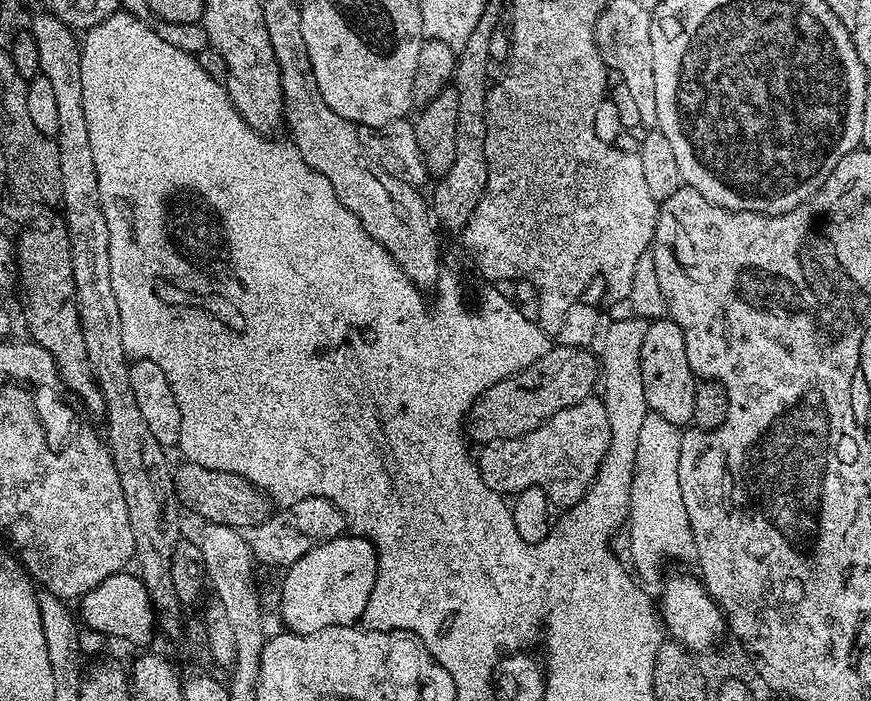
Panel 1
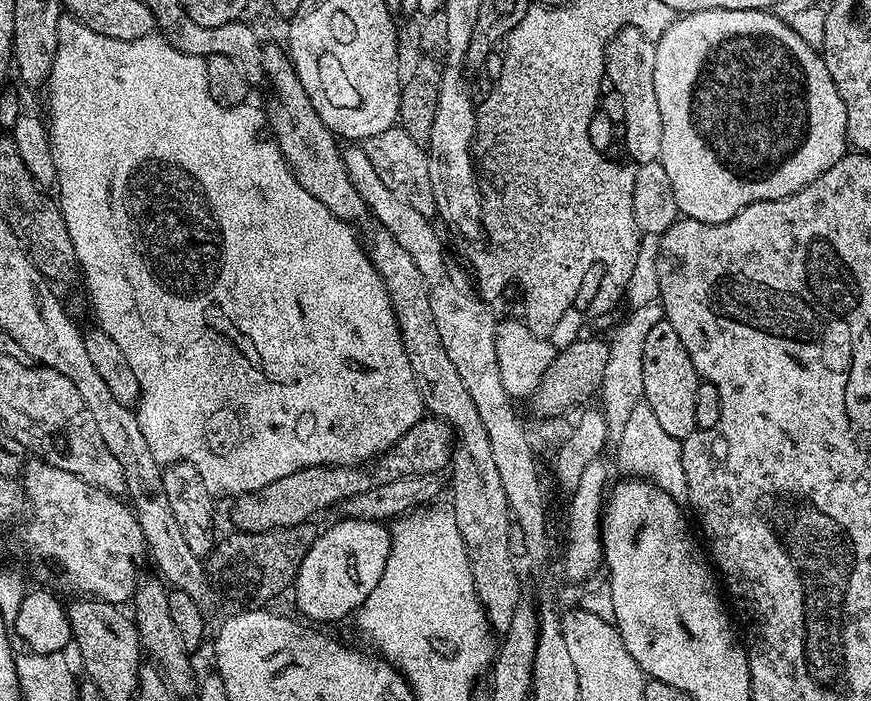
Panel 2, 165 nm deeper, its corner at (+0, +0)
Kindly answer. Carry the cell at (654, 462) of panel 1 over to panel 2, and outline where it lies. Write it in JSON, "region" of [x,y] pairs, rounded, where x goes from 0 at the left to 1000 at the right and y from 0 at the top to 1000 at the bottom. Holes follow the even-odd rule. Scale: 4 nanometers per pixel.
{"region":[[[736,573],[723,585],[723,596],[719,596],[719,609],[714,612],[708,633],[707,656],[721,672],[722,680],[743,685],[751,695],[758,695],[780,720],[790,719],[788,670],[783,670],[783,631],[757,605],[744,576]]]}

